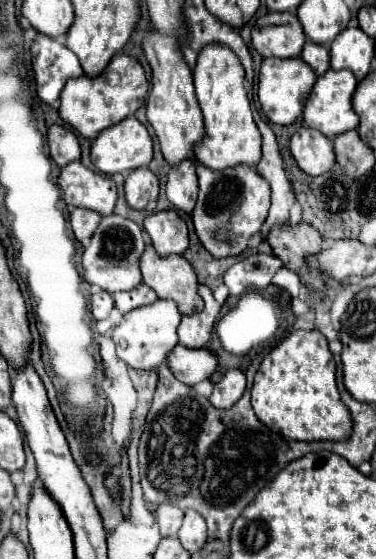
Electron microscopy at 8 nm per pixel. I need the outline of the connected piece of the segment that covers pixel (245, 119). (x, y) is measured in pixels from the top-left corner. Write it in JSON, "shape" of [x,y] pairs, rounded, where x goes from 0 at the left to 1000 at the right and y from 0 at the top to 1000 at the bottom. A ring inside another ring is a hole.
{"shape":[[[548,81],[532,91],[516,123],[516,156],[543,206],[548,245],[521,267],[527,292],[564,306],[596,306],[633,295],[686,295],[691,274],[691,238],[670,213],[665,181],[649,159],[649,123],[612,88],[596,81]]]}

